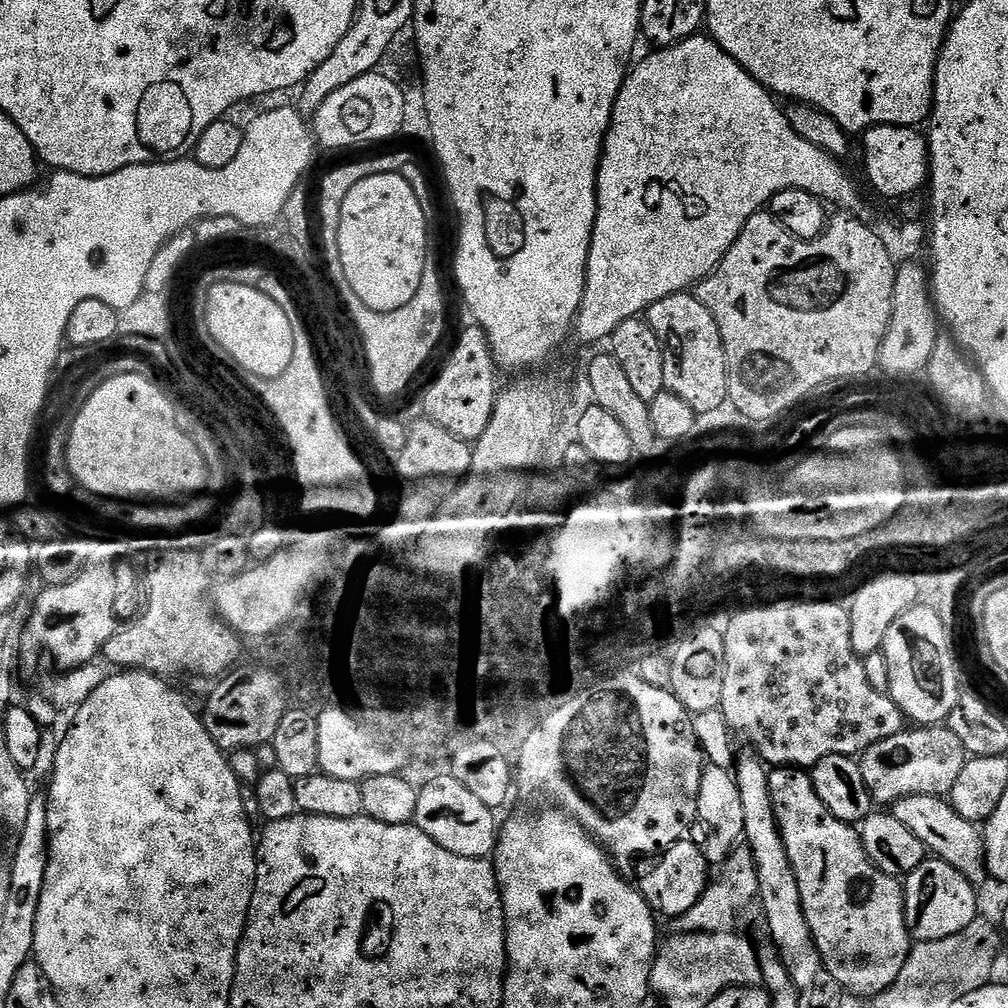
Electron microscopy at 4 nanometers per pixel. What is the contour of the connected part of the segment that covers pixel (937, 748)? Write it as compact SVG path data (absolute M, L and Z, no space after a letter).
M916 726L913 729L913 732L905 730L894 734L894 738L874 742L874 746L858 757L862 782L866 782L868 793L877 805L893 806L902 798L911 796L947 797L970 759L960 736L948 727Z

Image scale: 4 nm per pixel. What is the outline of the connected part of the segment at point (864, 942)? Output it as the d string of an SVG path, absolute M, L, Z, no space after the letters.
M795 766L773 767L768 774L768 789L770 790L776 821L780 824L780 833L784 839L784 845L790 854L790 862L794 866L794 874L798 878L798 890L802 894L802 910L806 914L806 922L814 934L814 942L818 946L818 950L822 954L830 974L834 974L834 978L840 983L840 987L844 989L845 993L852 995L853 992L856 996L869 996L869 998L879 996L880 993L886 991L895 982L898 974L902 974L902 966L906 962L908 953L912 951L913 941L910 939L908 923L904 917L903 883L897 877L887 876L887 874L872 864L871 858L867 856L867 852L863 848L859 831L853 825L847 824L845 820L840 820L834 814L830 814L830 810L822 802L822 798L818 798L818 794L812 785L811 775L807 771Z

